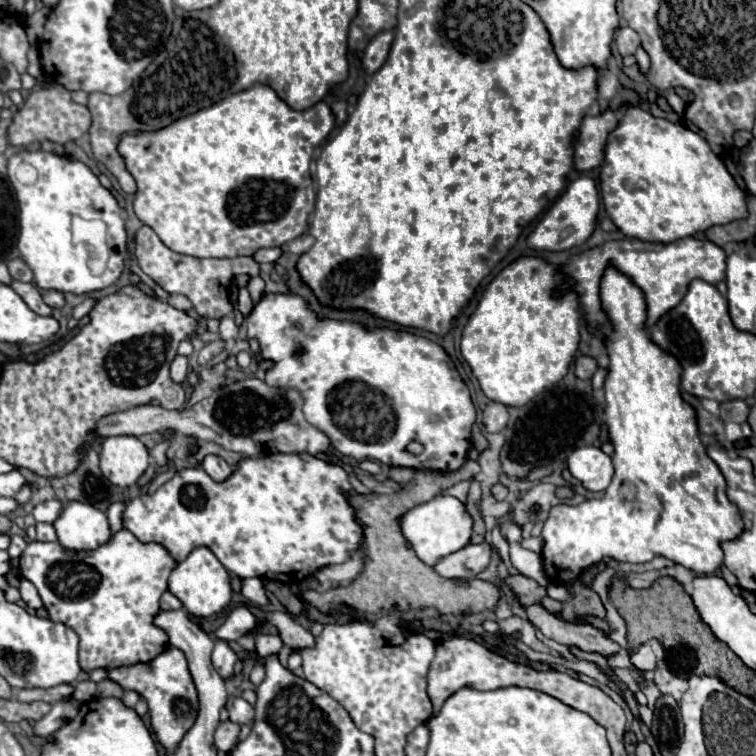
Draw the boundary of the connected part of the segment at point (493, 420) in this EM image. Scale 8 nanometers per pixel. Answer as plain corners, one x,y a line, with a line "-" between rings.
490,402
484,408
484,428
486,432
502,432
508,424
508,408
500,402

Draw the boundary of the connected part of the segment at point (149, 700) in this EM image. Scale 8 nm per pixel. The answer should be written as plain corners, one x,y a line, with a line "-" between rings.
168,646
162,654
158,654
152,660
152,664
150,662
148,664
138,662
138,664
132,664
132,666
120,666
120,668
112,668
112,670
90,672
90,680
94,680
94,682
102,682
106,678
120,684
122,690
138,692
146,700
148,710
150,710
150,718
152,718
152,728
154,728
158,740
162,742
162,746
166,750
174,750
176,744
182,740
184,732
196,720
198,696
196,696
196,690
194,690
194,682
192,682
192,676
188,672
186,658
174,646

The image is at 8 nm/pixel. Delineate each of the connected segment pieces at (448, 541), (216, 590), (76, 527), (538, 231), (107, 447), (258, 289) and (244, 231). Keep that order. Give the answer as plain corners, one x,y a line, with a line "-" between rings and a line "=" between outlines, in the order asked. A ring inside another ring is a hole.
448,494
434,496
430,502
424,502
424,504
412,508
402,518
404,538
410,542
412,550
418,554
418,558
422,562
426,562
428,566
436,566
448,554
454,554
454,552
466,548
470,544
472,526
474,526
474,522
472,522
472,516
468,514
466,506
458,498
448,496
=
196,548
184,562
180,562
170,576
170,592
184,604
184,608
198,618
208,618
212,614
218,614
230,604
232,598
232,586
230,576
226,568
220,564
220,560
208,550
208,548
=
64,504
64,512
54,522
58,542
68,550
96,550
112,536
104,512
90,504
=
590,176
576,178
564,190
564,194
552,204
552,208
544,214
544,218
538,222
534,232
528,236
528,244
540,250
566,250
566,248
582,244
594,232
598,204
600,204
600,194
598,194
596,182
-
566,228
572,228
572,232
568,234
568,238
562,238
562,230
=
110,436
100,446
100,470
118,488
128,488
148,468
148,450
134,436
=
250,278
248,280
248,290
250,290
252,302
256,304
262,298
262,294
264,294
264,282
262,282
262,278
=
256,84
248,90
232,94
230,98
226,98
226,100
222,100
210,108
198,110
190,116
184,116
166,128
160,128
154,132
134,132
134,134
126,132
126,134
122,134
120,142
118,142
118,154
124,158
126,170
134,176
134,180
138,184
138,192
134,196
136,216
146,226
150,226
170,250
180,252
180,254
188,254
188,256
196,256
196,258
236,258
236,256
252,256
258,248
282,246
282,244
298,238
308,228
308,216
314,210
314,200
316,200
314,188
312,188
312,178
310,178
312,152
318,144
322,144
326,140
326,136
330,134
332,128
334,128
334,116
324,102
320,102
308,110
296,112
288,104
284,104
272,88
268,88
264,84

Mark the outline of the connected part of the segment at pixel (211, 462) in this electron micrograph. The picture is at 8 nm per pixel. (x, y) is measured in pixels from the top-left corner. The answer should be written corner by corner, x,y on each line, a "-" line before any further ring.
206,456
202,462
202,468
208,472
208,476
212,476
214,480
226,480
232,474
232,468
228,466
228,462
220,456

